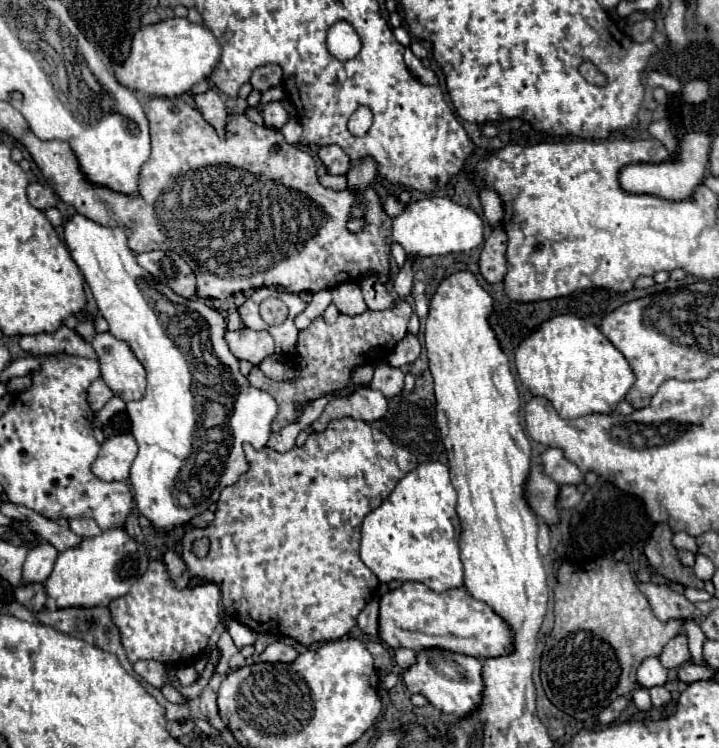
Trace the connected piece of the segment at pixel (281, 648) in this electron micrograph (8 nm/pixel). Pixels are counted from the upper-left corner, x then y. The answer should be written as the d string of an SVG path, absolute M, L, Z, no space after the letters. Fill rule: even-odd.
M277 641L277 643L271 643L259 657L261 657L261 661L267 661L267 663L277 663L277 661L293 663L297 659L297 655L299 655L299 651L295 647Z

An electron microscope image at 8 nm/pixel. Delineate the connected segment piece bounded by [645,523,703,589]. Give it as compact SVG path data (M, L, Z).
M659 523L653 529L653 535L645 547L645 557L647 557L649 567L669 581L681 583L685 587L703 589L703 581L695 577L693 569L683 567L679 563L677 549L671 545L671 539L673 539L673 533L665 523Z

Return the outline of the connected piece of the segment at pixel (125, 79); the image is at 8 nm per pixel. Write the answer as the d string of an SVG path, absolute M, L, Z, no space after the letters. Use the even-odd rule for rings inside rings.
M165 19L155 25L141 27L133 37L133 47L123 65L113 63L115 77L121 85L155 97L179 97L195 83L209 79L221 61L221 43L203 25L189 19Z

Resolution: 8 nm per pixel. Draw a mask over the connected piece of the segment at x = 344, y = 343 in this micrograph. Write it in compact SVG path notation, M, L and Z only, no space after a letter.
M397 301L395 309L365 311L359 317L339 315L335 323L327 323L323 317L319 317L311 323L311 327L299 331L299 339L307 339L307 359L293 359L293 365L301 369L299 379L295 383L277 383L281 387L281 397L275 397L279 403L279 413L271 429L279 431L291 423L297 423L305 407L311 405L315 399L345 389L351 381L351 371L357 365L375 365L387 359L395 343L407 335L407 323L411 315L411 305L407 301Z

